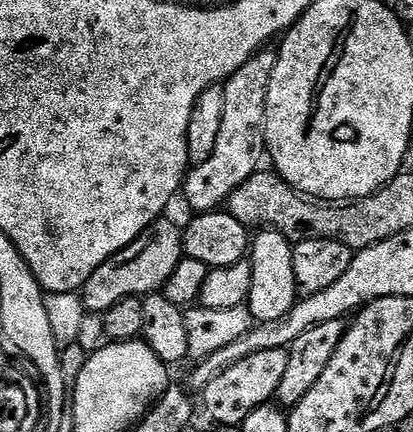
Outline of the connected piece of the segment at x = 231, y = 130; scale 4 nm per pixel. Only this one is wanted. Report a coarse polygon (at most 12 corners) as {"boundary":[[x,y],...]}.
{"boundary":[[262,49],[221,86],[212,156],[184,178],[195,214],[221,210],[267,160],[278,62]]}

